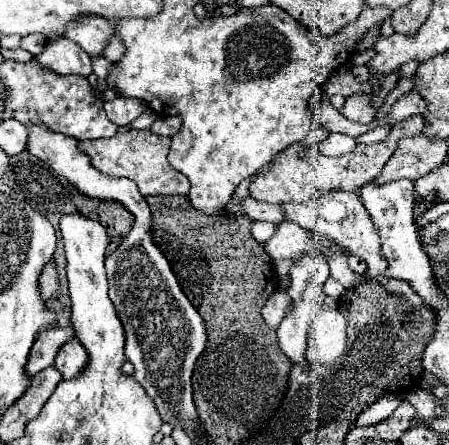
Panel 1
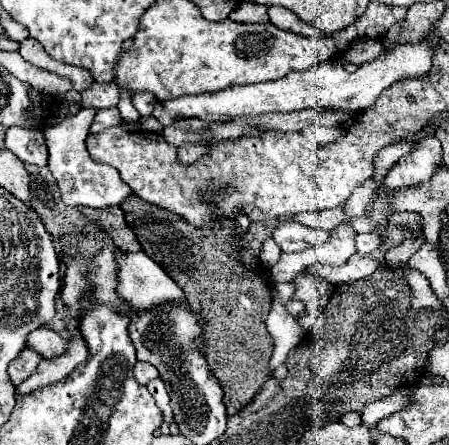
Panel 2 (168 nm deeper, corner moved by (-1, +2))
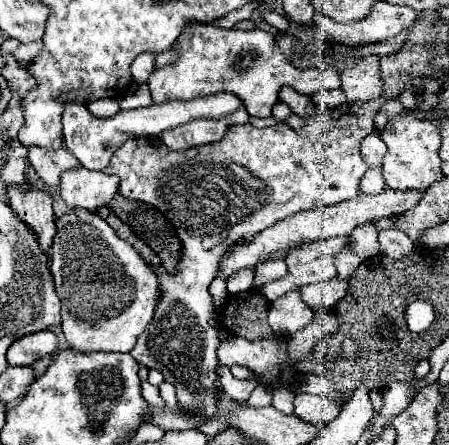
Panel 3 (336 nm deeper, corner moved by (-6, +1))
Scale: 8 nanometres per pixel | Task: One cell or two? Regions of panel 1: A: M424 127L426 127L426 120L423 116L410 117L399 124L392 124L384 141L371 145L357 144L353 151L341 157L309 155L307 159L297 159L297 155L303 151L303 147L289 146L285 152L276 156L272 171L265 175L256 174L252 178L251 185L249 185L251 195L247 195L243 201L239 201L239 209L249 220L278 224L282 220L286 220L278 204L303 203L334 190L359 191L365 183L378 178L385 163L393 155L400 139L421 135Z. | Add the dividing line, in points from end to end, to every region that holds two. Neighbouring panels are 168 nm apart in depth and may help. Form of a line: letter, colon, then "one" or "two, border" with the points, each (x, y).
A: two, border (250, 196), (257, 200), (277, 204)

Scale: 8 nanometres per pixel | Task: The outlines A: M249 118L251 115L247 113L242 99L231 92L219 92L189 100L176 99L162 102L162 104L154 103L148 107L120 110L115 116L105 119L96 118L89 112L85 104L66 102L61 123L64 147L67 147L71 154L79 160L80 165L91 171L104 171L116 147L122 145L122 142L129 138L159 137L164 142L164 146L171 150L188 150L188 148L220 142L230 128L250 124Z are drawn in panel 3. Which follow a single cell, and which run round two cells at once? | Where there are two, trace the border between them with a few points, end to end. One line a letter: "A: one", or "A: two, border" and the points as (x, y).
A: two, border (244, 108), (236, 109), (220, 118), (196, 118), (186, 121), (165, 129), (158, 136)

